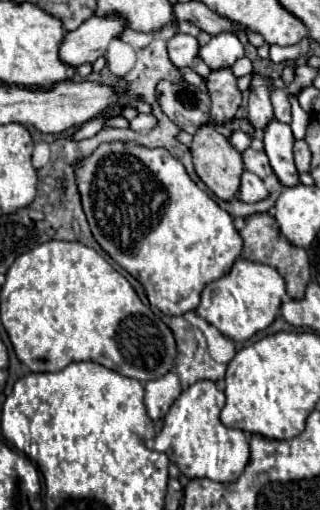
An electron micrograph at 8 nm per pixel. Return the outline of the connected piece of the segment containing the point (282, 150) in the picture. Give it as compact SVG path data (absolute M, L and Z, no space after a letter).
M271 119L263 127L263 143L265 143L265 153L271 161L271 167L279 181L285 187L297 185L297 169L293 163L293 133L287 123L281 123L279 119Z

